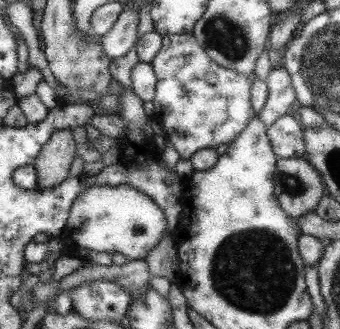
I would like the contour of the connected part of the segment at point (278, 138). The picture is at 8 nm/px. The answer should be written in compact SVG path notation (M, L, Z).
M281 117L267 127L267 134L271 138L271 145L279 158L302 159L307 150L304 150L305 132L293 117Z

